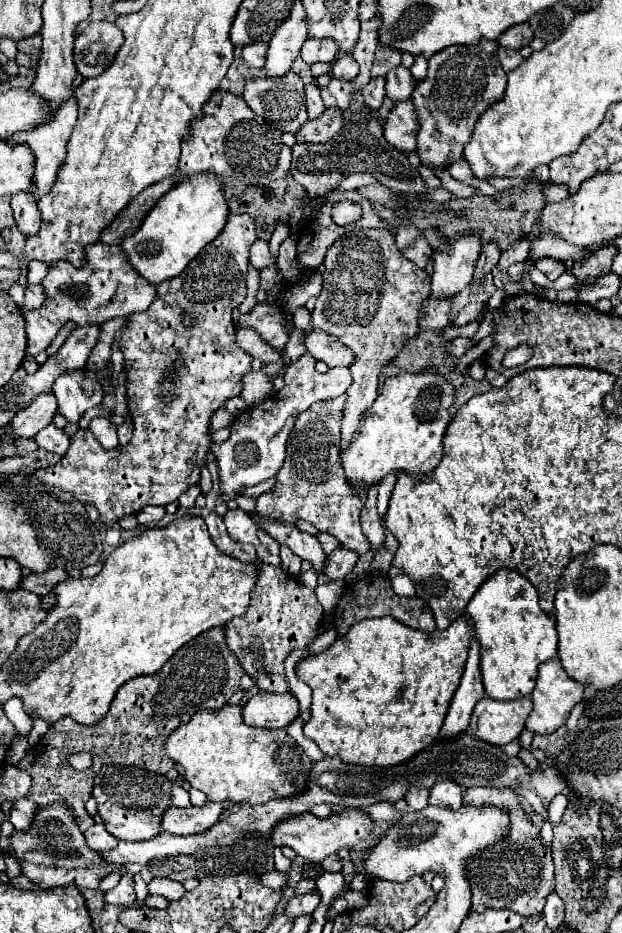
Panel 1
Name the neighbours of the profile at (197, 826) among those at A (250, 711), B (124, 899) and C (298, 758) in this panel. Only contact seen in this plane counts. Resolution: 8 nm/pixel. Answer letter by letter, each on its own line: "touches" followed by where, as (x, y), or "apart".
A: apart
B: apart
C: touches (218, 801)

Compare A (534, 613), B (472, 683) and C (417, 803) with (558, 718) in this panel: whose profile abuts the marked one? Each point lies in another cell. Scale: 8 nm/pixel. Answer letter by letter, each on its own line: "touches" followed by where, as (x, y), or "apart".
A: touches (537, 672)
B: apart
C: apart

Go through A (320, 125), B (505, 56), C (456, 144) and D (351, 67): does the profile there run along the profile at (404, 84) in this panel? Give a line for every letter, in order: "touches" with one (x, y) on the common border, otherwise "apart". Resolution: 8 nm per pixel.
A: apart
B: apart
C: touches (412, 90)
D: apart

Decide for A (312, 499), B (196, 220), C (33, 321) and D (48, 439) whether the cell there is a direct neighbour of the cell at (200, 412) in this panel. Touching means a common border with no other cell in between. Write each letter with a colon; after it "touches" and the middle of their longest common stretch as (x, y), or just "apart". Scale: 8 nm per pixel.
A: apart
B: touches (198, 253)
C: touches (148, 306)
D: touches (68, 446)

